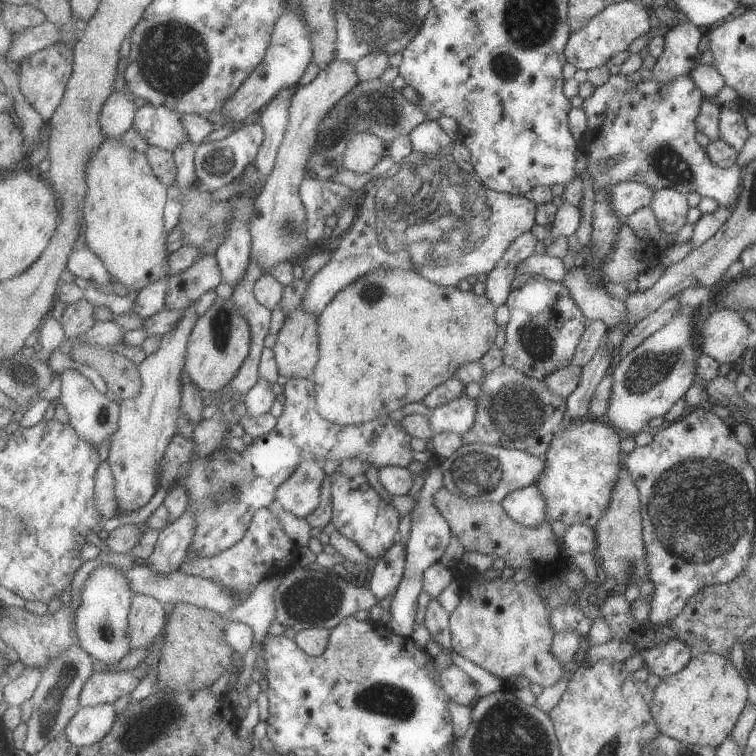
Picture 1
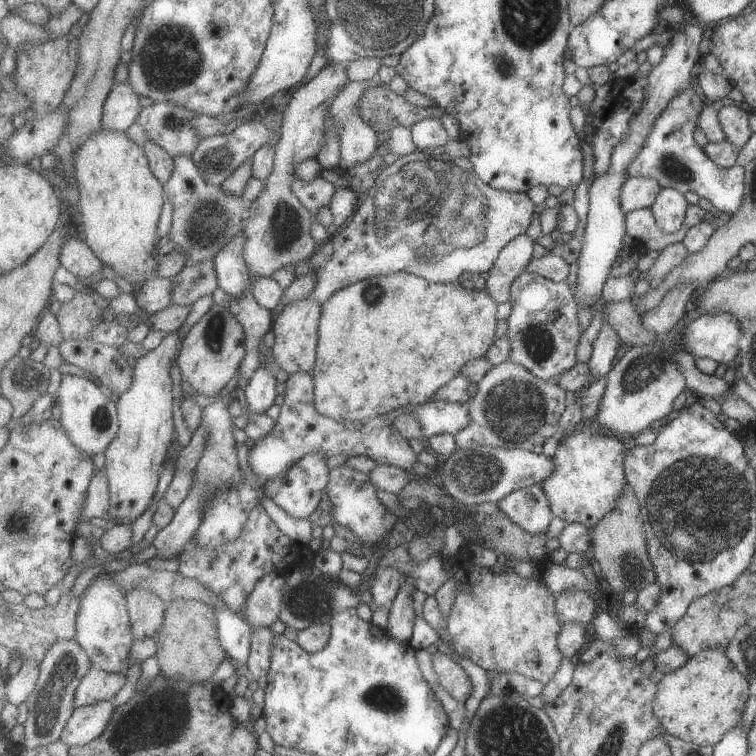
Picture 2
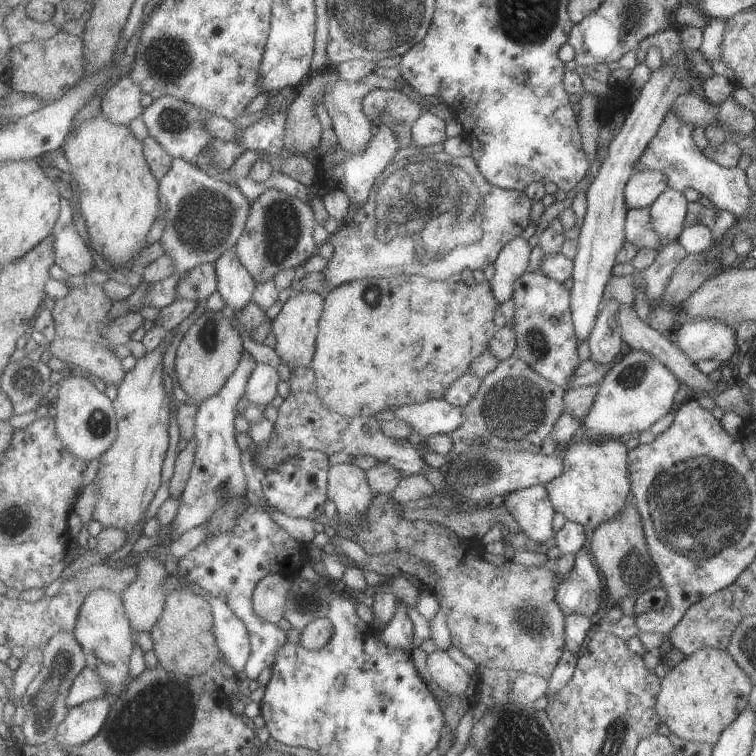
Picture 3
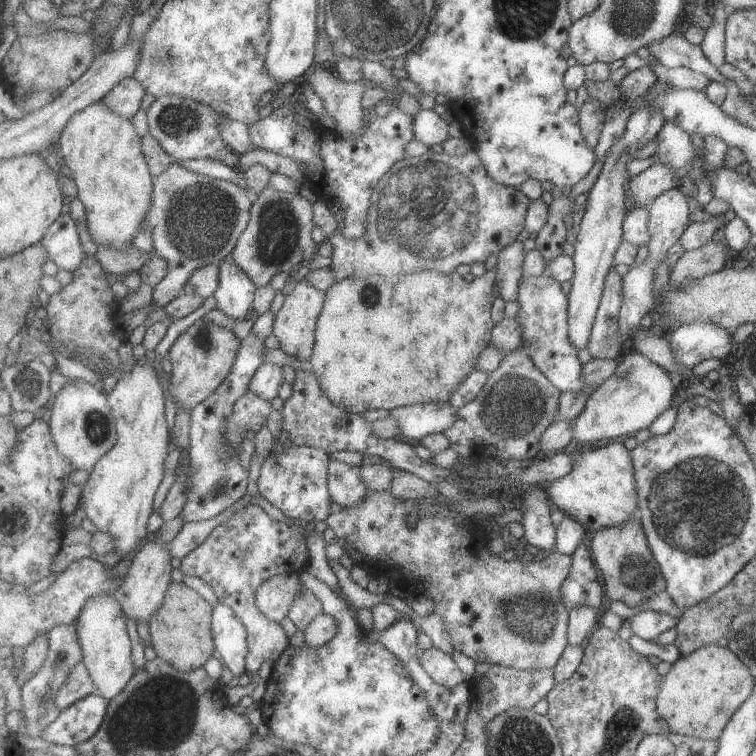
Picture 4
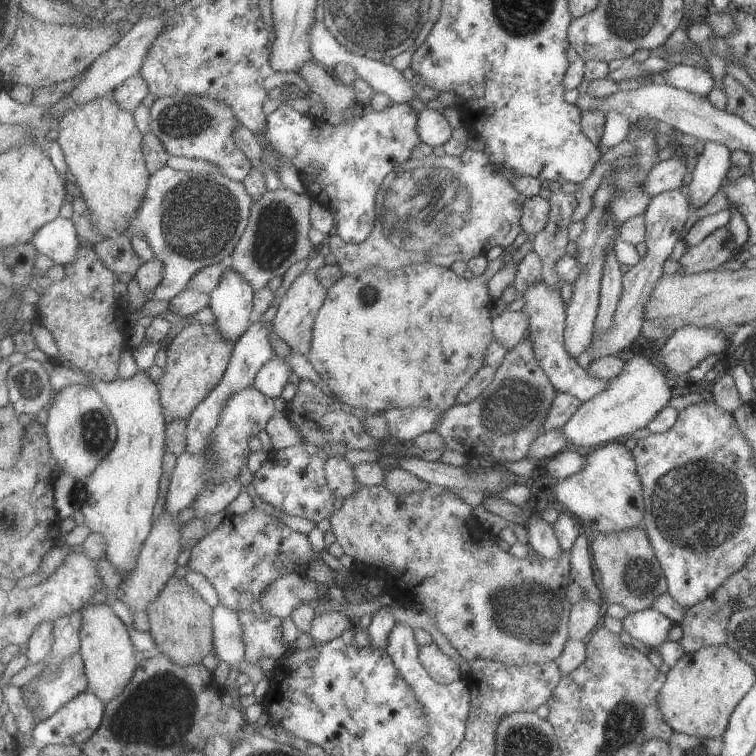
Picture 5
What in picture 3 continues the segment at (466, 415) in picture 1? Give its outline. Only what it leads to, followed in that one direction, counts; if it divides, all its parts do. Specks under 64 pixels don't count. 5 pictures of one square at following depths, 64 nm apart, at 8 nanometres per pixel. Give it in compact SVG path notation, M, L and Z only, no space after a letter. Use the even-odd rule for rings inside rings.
M446 399L401 406L394 411L394 416L405 420L418 440L437 434L449 435L465 422L465 410Z

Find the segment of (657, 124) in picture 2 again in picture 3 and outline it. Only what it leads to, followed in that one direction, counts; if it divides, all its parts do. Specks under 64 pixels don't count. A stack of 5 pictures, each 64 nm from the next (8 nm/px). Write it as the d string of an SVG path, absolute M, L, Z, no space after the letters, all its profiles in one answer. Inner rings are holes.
M669 110L657 128L655 136L641 157L637 160L637 168L641 170L657 170L667 180L667 187L682 192L685 188L693 188L712 203L712 211L724 209L730 212L736 220L755 216L751 210L751 192L743 171L736 167L724 168L706 158L691 139L693 126L683 124L681 118Z

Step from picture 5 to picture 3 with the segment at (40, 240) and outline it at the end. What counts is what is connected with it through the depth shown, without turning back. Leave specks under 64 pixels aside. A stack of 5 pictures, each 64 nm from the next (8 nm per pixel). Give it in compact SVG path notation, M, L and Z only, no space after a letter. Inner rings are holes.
M63 198L63 209L60 220L57 220L55 244L56 264L61 266L70 275L89 273L95 268L95 258L91 254L90 244L84 242L84 236L79 235L75 228L73 203Z

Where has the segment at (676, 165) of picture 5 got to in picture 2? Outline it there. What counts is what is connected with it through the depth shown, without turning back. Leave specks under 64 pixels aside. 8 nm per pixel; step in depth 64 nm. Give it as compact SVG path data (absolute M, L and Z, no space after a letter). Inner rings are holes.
M649 176L627 177L619 190L619 204L623 213L650 208L662 187Z

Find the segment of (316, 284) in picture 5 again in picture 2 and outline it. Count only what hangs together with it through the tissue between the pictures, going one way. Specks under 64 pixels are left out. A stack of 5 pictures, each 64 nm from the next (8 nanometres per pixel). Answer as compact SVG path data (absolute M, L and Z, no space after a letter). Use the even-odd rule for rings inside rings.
M305 298L285 305L282 313L275 319L273 360L278 368L284 370L289 376L295 372L312 372L313 367L316 366L323 311L321 302L313 298Z

